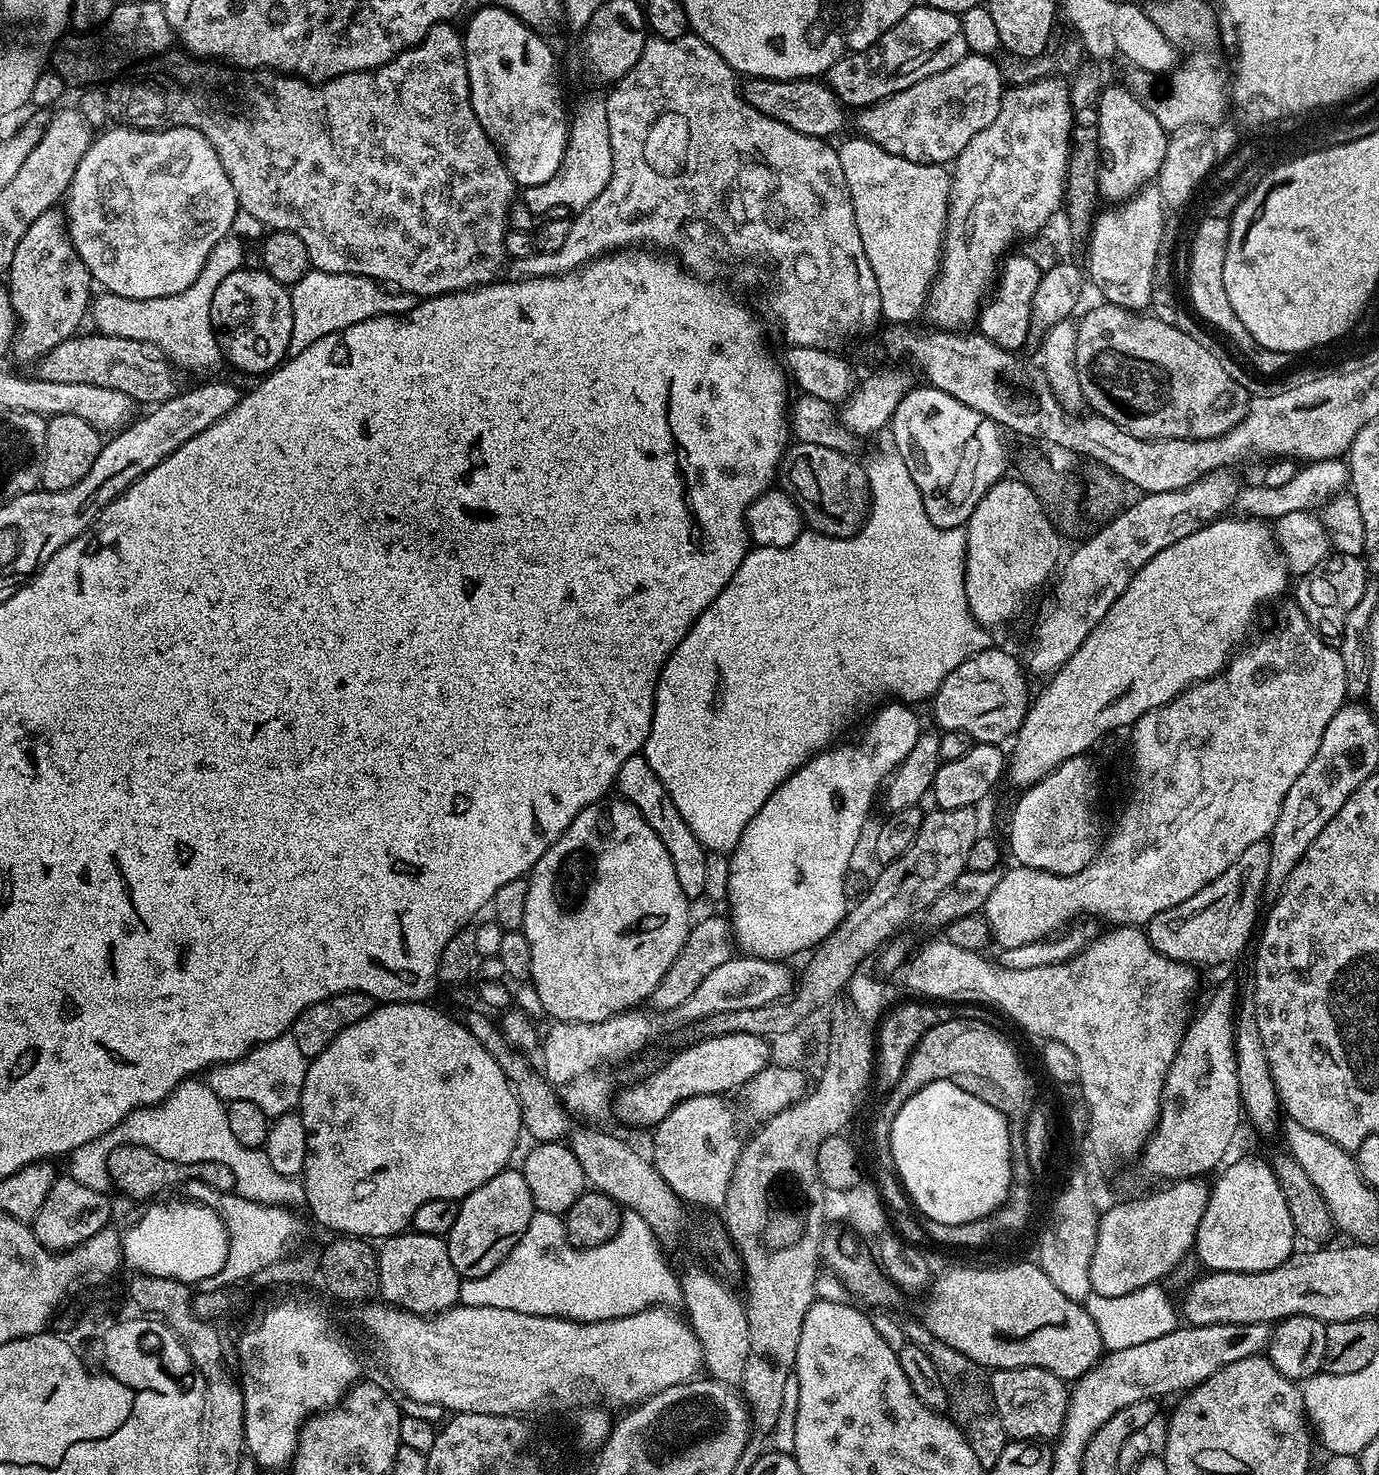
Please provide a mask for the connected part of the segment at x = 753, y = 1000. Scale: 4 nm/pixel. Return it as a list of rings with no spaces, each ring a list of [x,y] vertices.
[[[734,956],[717,969],[709,973],[690,996],[692,1004],[720,1004],[712,1008],[714,1013],[725,1013],[729,1010],[758,1009],[785,999],[793,991],[794,980],[788,973],[787,963],[779,960],[759,960],[756,957]]]

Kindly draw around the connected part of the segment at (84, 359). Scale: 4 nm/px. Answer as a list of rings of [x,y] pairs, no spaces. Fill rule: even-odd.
[[[91,334],[70,336],[54,350],[40,357],[35,365],[35,375],[46,382],[80,382],[86,386],[102,386],[126,394],[137,405],[155,406],[165,404],[178,391],[177,369],[153,344],[142,344],[137,340]]]

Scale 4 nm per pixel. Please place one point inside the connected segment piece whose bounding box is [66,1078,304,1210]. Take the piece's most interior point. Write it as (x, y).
(191, 1125)

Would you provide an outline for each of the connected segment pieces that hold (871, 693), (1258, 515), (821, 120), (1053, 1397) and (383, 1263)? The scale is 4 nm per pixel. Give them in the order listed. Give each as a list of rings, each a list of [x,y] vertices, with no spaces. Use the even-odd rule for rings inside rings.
[[[887,446],[881,452],[874,453],[869,460],[866,460],[866,471],[868,473],[868,485],[872,487],[872,511],[868,513],[868,521],[855,536],[847,536],[840,540],[836,536],[822,536],[818,532],[805,530],[801,532],[800,537],[793,544],[785,548],[753,547],[748,555],[744,557],[742,566],[738,566],[734,578],[730,578],[730,582],[720,591],[718,598],[714,598],[714,602],[710,602],[710,606],[706,606],[703,614],[692,623],[692,627],[684,635],[682,642],[678,642],[676,649],[668,655],[664,669],[660,671],[660,677],[656,683],[656,701],[652,711],[652,725],[650,726],[648,741],[643,746],[642,755],[650,762],[650,770],[654,770],[654,774],[658,774],[662,786],[666,786],[678,814],[686,822],[686,826],[690,826],[694,838],[698,838],[698,842],[709,853],[731,853],[735,849],[736,843],[742,838],[750,818],[754,818],[754,814],[758,814],[758,810],[762,810],[766,798],[770,798],[770,794],[774,794],[776,787],[786,777],[793,776],[817,752],[824,751],[837,739],[832,730],[836,726],[838,712],[832,712],[832,708],[828,708],[828,704],[826,704],[826,708],[818,708],[818,712],[810,712],[810,710],[814,710],[812,706],[814,706],[814,700],[818,700],[818,696],[814,698],[814,690],[798,690],[796,688],[798,682],[794,682],[794,680],[798,676],[794,676],[794,668],[792,668],[794,640],[798,642],[798,652],[800,652],[804,642],[806,642],[806,646],[808,646],[808,642],[812,642],[812,646],[816,644],[814,636],[818,632],[822,632],[822,634],[828,632],[830,634],[830,630],[832,630],[832,634],[834,634],[834,630],[836,630],[836,636],[838,636],[838,630],[842,628],[842,624],[840,624],[842,618],[836,620],[834,616],[830,616],[830,608],[826,608],[828,612],[824,614],[824,610],[822,610],[822,588],[924,588],[924,602],[920,600],[916,604],[916,612],[908,612],[908,616],[896,618],[894,626],[882,626],[882,622],[886,622],[886,620],[880,618],[878,628],[876,626],[874,628],[864,628],[864,626],[862,628],[860,626],[858,628],[856,626],[854,628],[844,628],[844,638],[840,638],[840,644],[838,644],[838,638],[836,638],[836,650],[840,646],[840,650],[844,650],[844,654],[846,654],[842,658],[852,658],[852,662],[854,662],[854,666],[848,672],[852,676],[848,676],[848,680],[846,680],[850,684],[848,690],[846,690],[848,702],[854,702],[854,698],[856,700],[864,698],[864,705],[868,706],[875,700],[882,702],[887,698],[895,698],[900,702],[913,702],[912,700],[924,700],[927,696],[928,699],[935,697],[944,679],[954,670],[958,670],[958,666],[962,666],[962,662],[966,662],[966,658],[970,658],[990,646],[990,640],[988,640],[989,629],[972,616],[971,608],[967,602],[964,573],[968,560],[969,533],[963,527],[939,529],[938,526],[931,524],[926,516],[926,510],[923,508],[922,494],[919,493],[914,478],[910,476],[906,464],[894,447]],[[918,628],[924,628],[924,632],[930,634],[930,648],[926,648],[926,652],[922,652],[922,660],[924,660],[922,666],[918,666],[916,658],[910,654],[910,652],[916,650],[914,644],[910,642],[910,632],[918,632]],[[872,640],[874,642],[878,640],[878,646],[880,646],[880,650],[874,652],[876,656],[872,654],[870,648],[866,648],[866,644],[872,646]]]
[[[1323,458],[1311,461],[1307,466],[1297,470],[1294,478],[1290,478],[1290,482],[1286,482],[1286,486],[1275,488],[1266,482],[1248,484],[1245,488],[1243,485],[1237,491],[1234,508],[1240,511],[1237,513],[1243,514],[1245,517],[1275,522],[1282,515],[1291,514],[1295,511],[1309,511],[1313,507],[1311,504],[1318,503],[1317,505],[1319,505],[1321,502],[1343,493],[1349,484],[1350,471],[1347,463],[1343,459],[1329,460],[1329,458]]]
[[[761,76],[743,81],[744,101],[764,116],[774,118],[798,134],[833,138],[844,128],[845,105],[833,94],[827,83],[816,78],[807,80],[767,80]]]
[[[1002,1368],[995,1376],[996,1381],[992,1380],[990,1384],[994,1393],[995,1412],[1012,1440],[1045,1442],[1060,1435],[1068,1405],[1065,1381],[1041,1368]]]
[[[405,1230],[399,1236],[387,1237],[379,1245],[378,1255],[380,1257],[380,1296],[389,1305],[399,1306],[403,1311],[413,1312],[416,1316],[435,1316],[437,1312],[446,1312],[449,1308],[457,1307],[462,1277],[454,1270],[454,1262],[450,1262],[448,1245],[441,1237]]]

